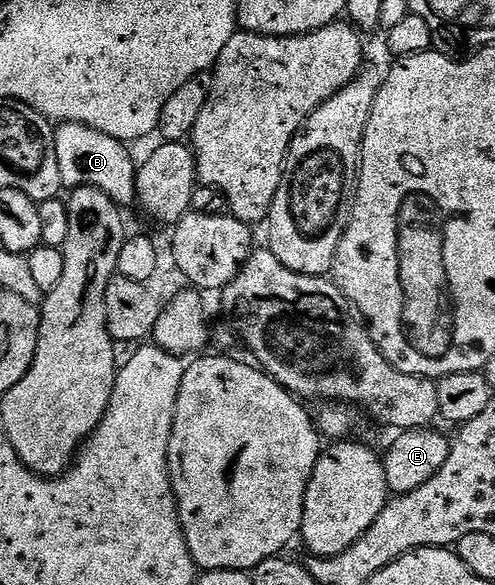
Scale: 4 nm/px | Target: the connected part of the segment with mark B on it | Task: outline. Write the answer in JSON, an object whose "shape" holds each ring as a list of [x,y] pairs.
{"shape":[[[64,122],[56,128],[56,153],[58,154],[58,174],[65,189],[93,188],[102,190],[106,198],[115,204],[135,205],[137,161],[132,161],[128,153],[129,145],[122,140],[110,138],[88,126],[75,122]]]}

